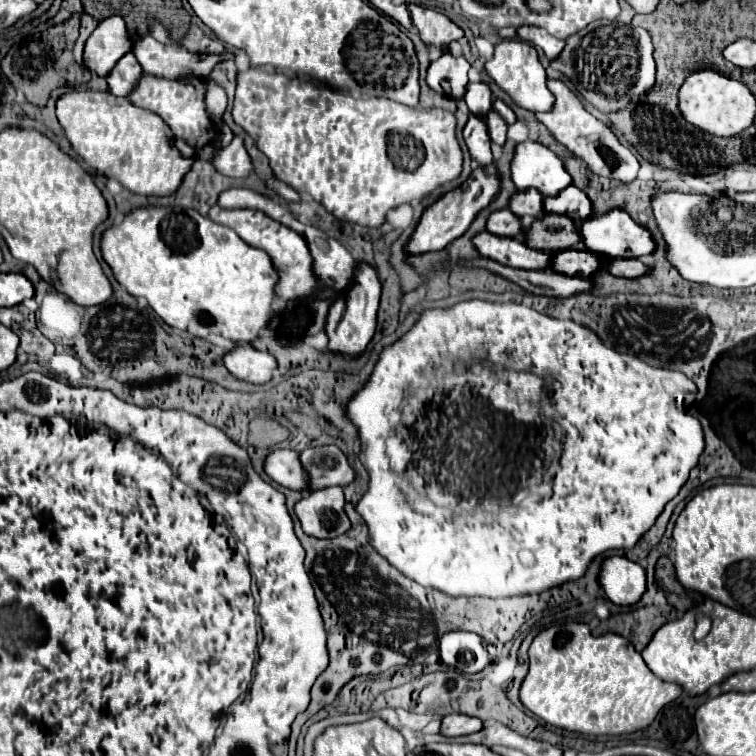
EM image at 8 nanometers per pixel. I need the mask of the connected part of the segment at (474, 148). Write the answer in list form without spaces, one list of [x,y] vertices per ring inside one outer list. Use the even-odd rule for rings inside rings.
[[[471,114],[469,116],[469,122],[465,124],[463,136],[465,136],[465,142],[469,146],[471,156],[481,166],[489,166],[491,164],[491,140],[489,140],[489,134],[487,134],[485,120]]]

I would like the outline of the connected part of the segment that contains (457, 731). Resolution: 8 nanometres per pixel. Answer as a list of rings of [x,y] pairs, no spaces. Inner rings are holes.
[[[449,714],[441,720],[441,734],[443,736],[467,736],[473,732],[479,732],[483,728],[483,722],[479,718],[473,716],[465,716],[465,714]]]

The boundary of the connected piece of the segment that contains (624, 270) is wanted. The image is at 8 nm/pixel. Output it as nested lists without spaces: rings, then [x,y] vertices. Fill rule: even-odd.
[[[609,260],[607,262],[607,270],[615,276],[625,276],[625,278],[641,278],[643,274],[647,274],[651,270],[649,264],[641,262],[641,260]]]

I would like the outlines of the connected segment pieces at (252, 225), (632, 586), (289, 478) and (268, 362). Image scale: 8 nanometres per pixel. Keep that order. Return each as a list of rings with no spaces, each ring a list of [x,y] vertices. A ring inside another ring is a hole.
[[[213,206],[209,212],[209,218],[215,222],[223,222],[223,225],[233,229],[240,238],[243,238],[247,244],[265,250],[277,272],[281,274],[279,284],[275,286],[275,298],[272,302],[272,308],[276,314],[292,313],[295,308],[290,308],[290,304],[296,304],[303,301],[316,300],[335,300],[339,294],[335,290],[327,290],[321,286],[319,278],[313,274],[313,258],[309,254],[307,242],[301,234],[291,230],[289,226],[283,226],[269,218],[267,214],[251,208],[241,208],[241,210],[225,210],[219,206]]]
[[[609,556],[601,564],[599,586],[617,606],[633,606],[645,592],[645,570],[623,556]]]
[[[289,448],[273,450],[267,456],[265,472],[269,474],[271,480],[275,480],[285,488],[291,488],[297,492],[301,490],[311,492],[307,470],[303,470],[303,464],[299,464],[299,454],[295,450],[289,450]]]
[[[249,344],[237,346],[229,354],[225,354],[223,360],[225,360],[227,370],[235,378],[251,382],[251,384],[269,382],[271,376],[273,376],[273,370],[277,368],[277,360],[271,354],[259,352],[253,346],[249,346]],[[245,350],[253,350],[253,352],[245,352]],[[235,352],[237,352],[237,364],[235,364]]]

